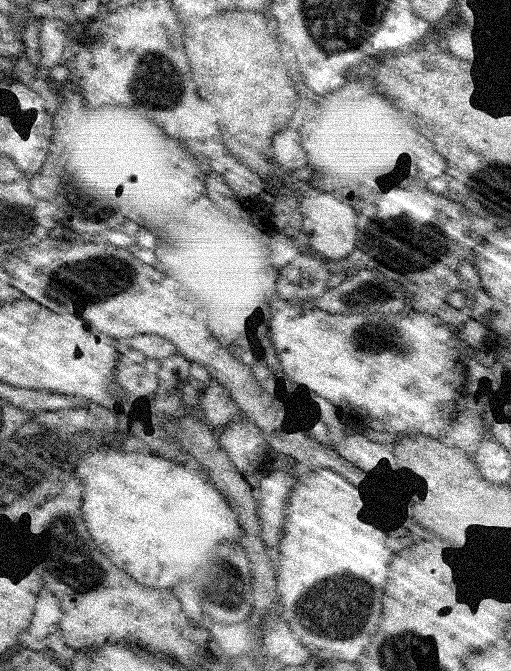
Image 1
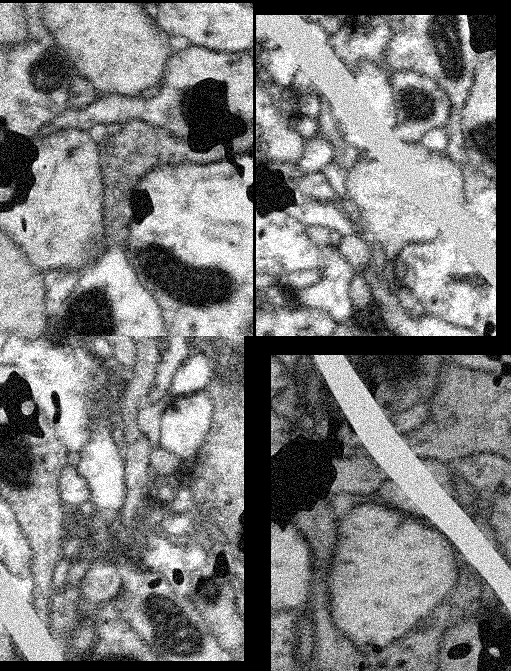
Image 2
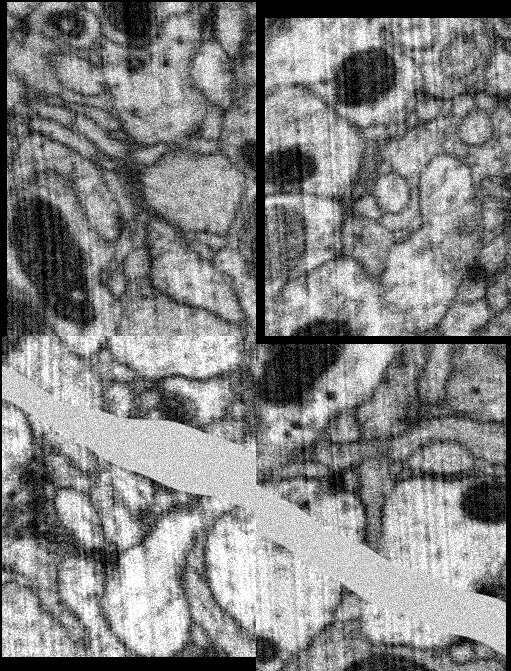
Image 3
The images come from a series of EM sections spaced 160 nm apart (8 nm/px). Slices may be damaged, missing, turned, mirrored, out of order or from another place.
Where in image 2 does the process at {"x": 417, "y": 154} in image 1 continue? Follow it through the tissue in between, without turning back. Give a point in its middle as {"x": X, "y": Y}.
{"x": 188, "y": 418}

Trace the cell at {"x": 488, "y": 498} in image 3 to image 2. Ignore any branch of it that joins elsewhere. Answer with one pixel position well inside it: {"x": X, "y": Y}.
{"x": 389, "y": 571}

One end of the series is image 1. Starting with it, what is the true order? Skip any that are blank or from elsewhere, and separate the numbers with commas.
1, 2, 3

